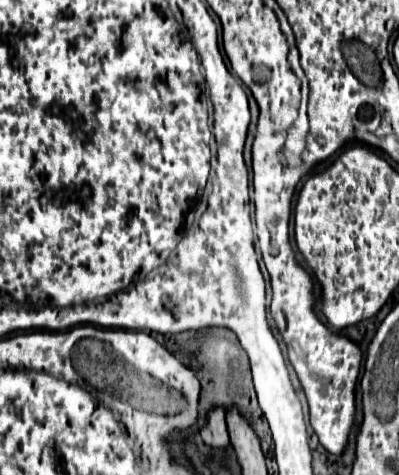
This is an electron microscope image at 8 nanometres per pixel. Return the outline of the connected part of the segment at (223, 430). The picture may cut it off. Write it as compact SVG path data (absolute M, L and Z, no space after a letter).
M214 408L208 414L208 424L200 430L204 444L214 450L230 448L230 438L228 438L228 428L226 428L224 416L226 416L226 412L222 408Z

